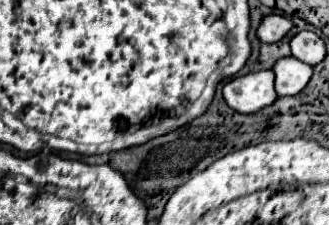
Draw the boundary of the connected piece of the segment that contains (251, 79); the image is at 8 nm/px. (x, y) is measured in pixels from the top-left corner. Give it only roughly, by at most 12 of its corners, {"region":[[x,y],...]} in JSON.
{"region":[[259,70],[223,84],[225,102],[253,114],[277,100],[273,72]]}

